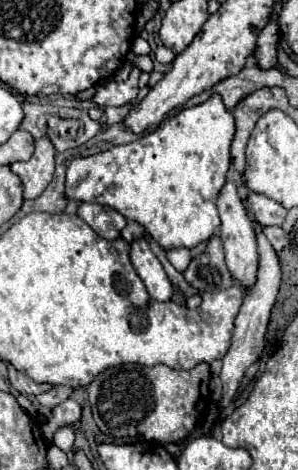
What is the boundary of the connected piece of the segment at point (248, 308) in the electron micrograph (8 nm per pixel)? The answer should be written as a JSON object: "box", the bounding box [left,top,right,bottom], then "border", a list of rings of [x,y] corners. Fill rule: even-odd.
{"box":[221,221,281,407],"border":[[[255,221],[255,233],[257,233],[257,249],[259,249],[259,273],[255,279],[255,285],[247,289],[245,301],[241,305],[241,311],[235,319],[235,331],[231,337],[231,347],[227,351],[227,355],[223,357],[223,369],[221,369],[221,381],[223,381],[223,401],[221,407],[229,405],[229,401],[233,399],[235,391],[239,389],[239,383],[243,379],[245,369],[255,363],[265,347],[265,333],[269,327],[269,315],[271,309],[275,305],[275,297],[279,293],[279,285],[281,285],[281,265],[279,265],[279,257],[275,253],[275,249],[271,247],[271,243],[267,241],[267,237],[263,235],[263,227]]]}

